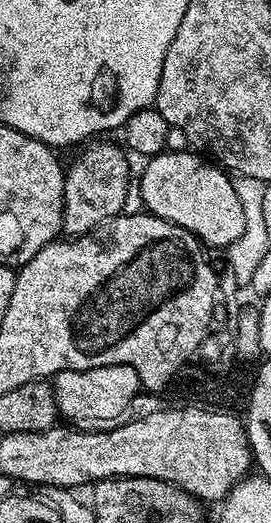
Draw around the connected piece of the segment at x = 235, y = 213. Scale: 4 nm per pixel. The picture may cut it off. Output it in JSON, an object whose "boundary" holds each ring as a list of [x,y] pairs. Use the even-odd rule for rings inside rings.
{"boundary":[[[186,149],[152,156],[141,175],[139,189],[150,214],[186,228],[203,243],[228,247],[243,235],[246,217],[233,179],[208,158]]]}

